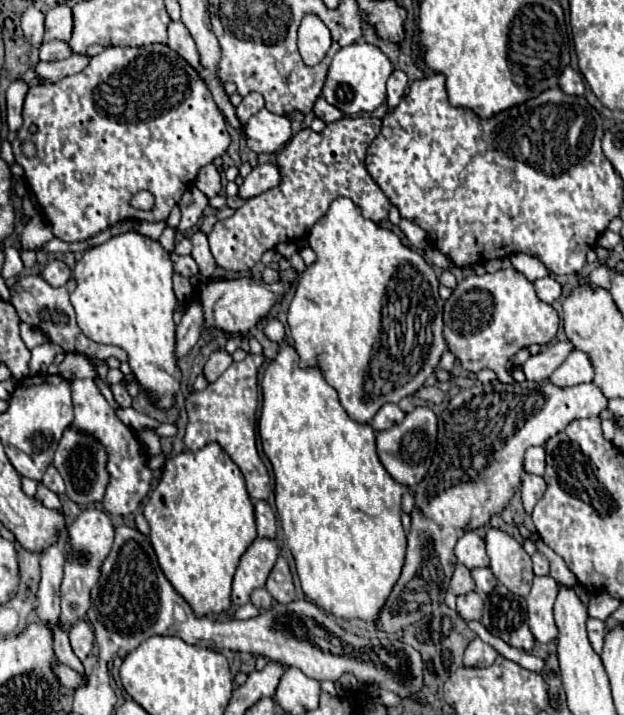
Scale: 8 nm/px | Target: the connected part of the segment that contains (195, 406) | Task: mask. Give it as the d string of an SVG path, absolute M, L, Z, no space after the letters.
M248 354L242 362L232 362L226 372L214 382L208 384L202 392L192 392L186 400L186 410L188 410L188 426L184 434L184 448L186 452L196 452L204 448L208 442L216 442L222 446L222 450L232 458L232 462L240 468L244 480L246 480L246 490L250 498L254 500L266 500L272 492L270 488L270 476L266 472L266 466L262 464L258 450L256 450L256 406L258 406L258 368L262 366L262 356Z

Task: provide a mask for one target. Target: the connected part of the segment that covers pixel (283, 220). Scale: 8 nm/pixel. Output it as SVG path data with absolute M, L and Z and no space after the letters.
M374 116L344 118L328 124L320 134L304 128L278 152L276 164L282 170L280 186L246 200L234 216L218 220L208 234L210 250L218 266L234 272L250 270L262 258L262 254L274 248L278 242L296 242L306 238L310 228L326 214L330 202L338 196L348 196L360 206L366 218L380 222L388 216L390 198L382 192L376 180L366 170L366 152L372 140L380 134L382 122Z

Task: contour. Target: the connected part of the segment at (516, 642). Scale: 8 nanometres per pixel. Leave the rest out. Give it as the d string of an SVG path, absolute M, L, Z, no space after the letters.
M498 584L494 592L484 596L484 610L480 622L490 634L502 638L514 648L530 650L534 646L534 636L528 628L526 600L506 590L502 584Z

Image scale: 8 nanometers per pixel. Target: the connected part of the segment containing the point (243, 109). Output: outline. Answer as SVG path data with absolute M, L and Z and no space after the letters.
M250 92L242 102L240 102L240 106L236 108L236 114L238 114L238 118L242 120L242 122L246 122L252 114L256 114L258 110L262 110L264 108L264 98L258 94L258 92Z

